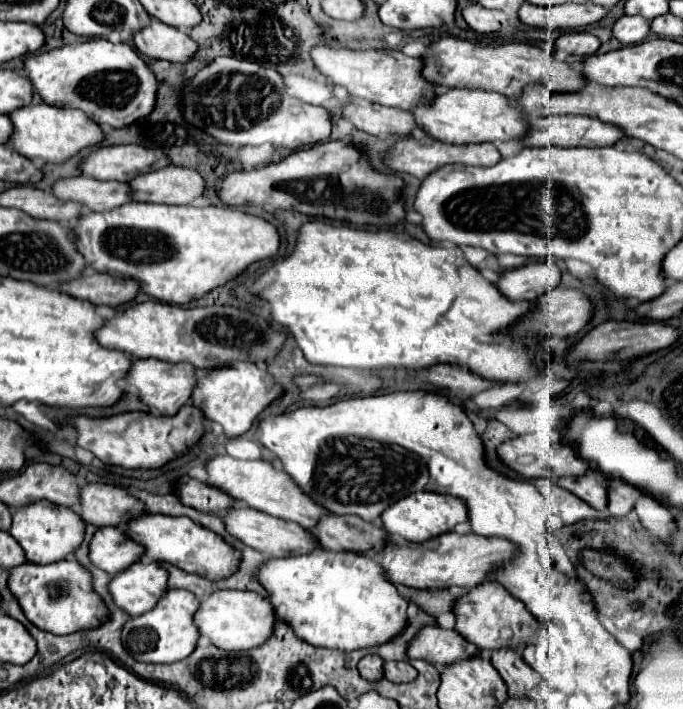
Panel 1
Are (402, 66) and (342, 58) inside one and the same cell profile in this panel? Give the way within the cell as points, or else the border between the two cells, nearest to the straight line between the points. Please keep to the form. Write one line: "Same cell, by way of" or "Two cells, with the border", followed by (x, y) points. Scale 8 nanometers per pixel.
Same cell, by way of (390, 77)

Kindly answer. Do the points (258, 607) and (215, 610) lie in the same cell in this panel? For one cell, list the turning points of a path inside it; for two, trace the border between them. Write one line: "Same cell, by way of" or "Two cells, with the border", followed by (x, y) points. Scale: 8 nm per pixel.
Same cell, by way of (236, 611)

